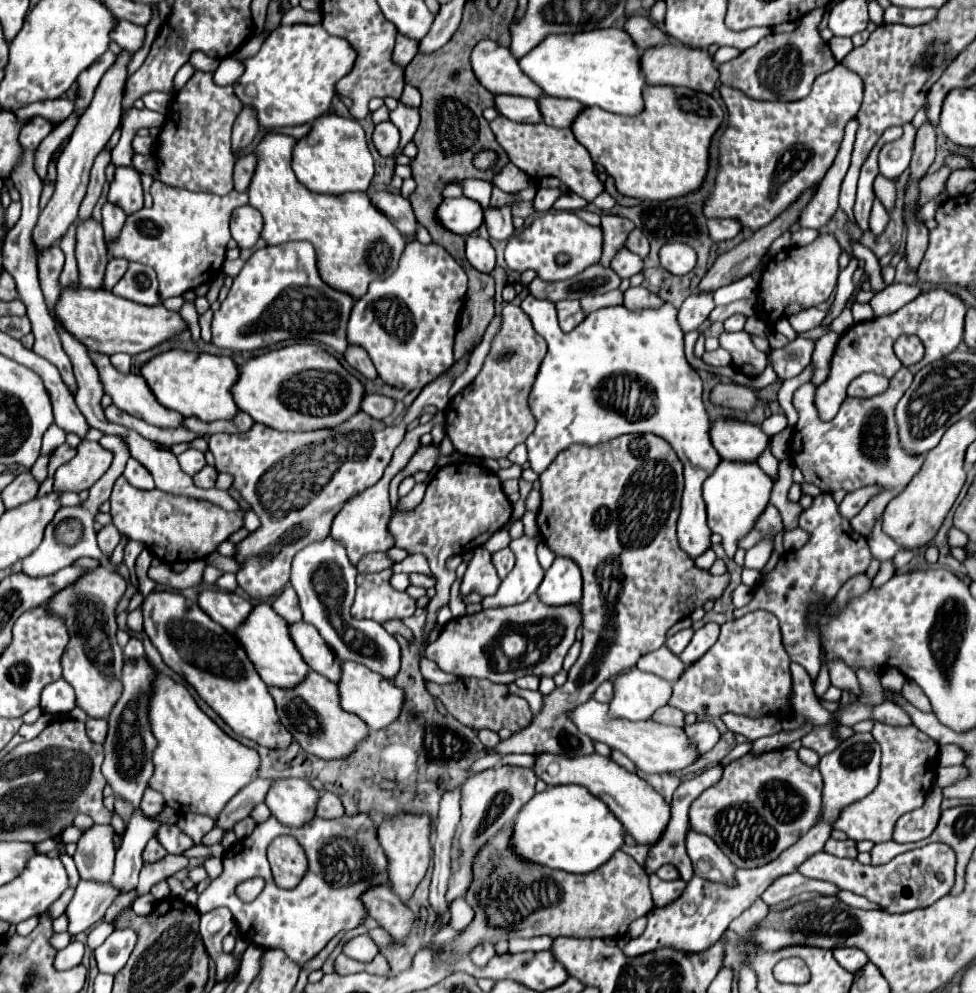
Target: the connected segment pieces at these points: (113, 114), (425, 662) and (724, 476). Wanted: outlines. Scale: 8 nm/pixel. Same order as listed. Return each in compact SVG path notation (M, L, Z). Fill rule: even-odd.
M122 52L118 58L116 58L116 64L104 74L102 82L98 84L96 88L96 94L90 102L90 106L86 108L86 112L80 116L72 136L70 136L70 142L66 144L64 152L60 154L58 158L58 164L56 164L56 172L58 172L58 178L56 178L56 186L54 186L54 194L50 198L50 202L46 204L46 208L40 212L40 218L32 230L32 242L34 242L34 248L36 248L36 254L48 246L56 246L62 236L68 232L68 228L76 222L76 214L78 214L78 208L80 208L80 202L86 194L86 188L88 188L88 178L90 178L90 168L92 168L92 162L94 158L98 156L98 152L108 144L112 132L118 128L120 124L120 110L122 110L122 88L124 88L124 82L126 82L126 64L130 60L130 52Z
M422 658L422 660L420 660L420 670L422 670L422 676L424 676L428 682L436 682L436 684L452 684L454 680L458 680L456 676L442 672L442 670L440 670L432 660L428 660L428 658Z
M724 462L716 466L716 470L706 478L704 482L704 502L706 502L706 514L708 514L708 526L712 532L720 534L724 538L724 550L728 558L734 558L736 542L740 536L744 536L758 516L768 506L772 480L760 470L756 462Z

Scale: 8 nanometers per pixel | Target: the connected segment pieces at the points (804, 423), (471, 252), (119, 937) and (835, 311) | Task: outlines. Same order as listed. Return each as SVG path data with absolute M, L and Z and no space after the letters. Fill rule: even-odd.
M900 368L890 380L890 388L884 394L874 396L870 400L846 398L832 422L818 420L818 412L814 408L814 384L802 384L792 396L792 404L798 412L798 424L792 430L792 442L788 452L792 464L800 468L800 472L810 484L830 494L840 489L853 492L870 484L884 486L884 492L880 492L870 504L862 508L862 512L858 512L858 516L850 520L852 528L864 536L870 534L876 518L882 516L886 504L904 490L904 486L924 462L924 456L910 458L902 450L894 420L894 408L904 396L904 392L910 388L912 380L914 374L908 368Z
M478 236L466 238L466 258L478 272L492 272L496 266L496 252L492 244Z
M120 928L114 930L102 946L94 950L98 970L106 974L116 974L124 968L132 948L136 946L136 932L132 928Z
M854 257L850 260L847 268L840 271L835 300L829 308L830 314L827 314L824 320L822 320L822 326L830 326L832 321L843 311L847 301L854 291L852 277L855 270L858 268L858 263L859 259Z

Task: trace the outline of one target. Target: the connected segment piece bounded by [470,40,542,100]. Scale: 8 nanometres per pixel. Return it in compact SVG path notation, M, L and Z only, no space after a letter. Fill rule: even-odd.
M482 40L472 48L470 66L478 82L492 94L518 94L534 100L542 94L540 86L520 70L510 50L492 40Z

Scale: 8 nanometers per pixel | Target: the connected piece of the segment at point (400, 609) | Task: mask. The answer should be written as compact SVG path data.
M392 568L376 574L358 574L356 596L350 608L352 618L368 618L374 622L386 622L392 618L408 618L416 610L416 600L406 592L398 592L390 586Z

